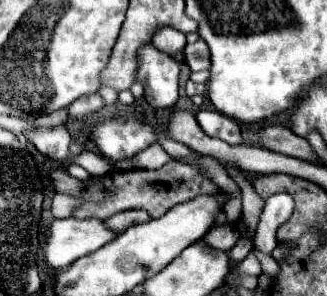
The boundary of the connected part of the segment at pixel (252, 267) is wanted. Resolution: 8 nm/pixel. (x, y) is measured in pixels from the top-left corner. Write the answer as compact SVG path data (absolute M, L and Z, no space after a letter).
M250 252L250 254L238 264L238 272L242 272L242 274L252 274L252 276L260 276L260 274L262 274L262 264L260 264L260 260L256 258L254 252Z

